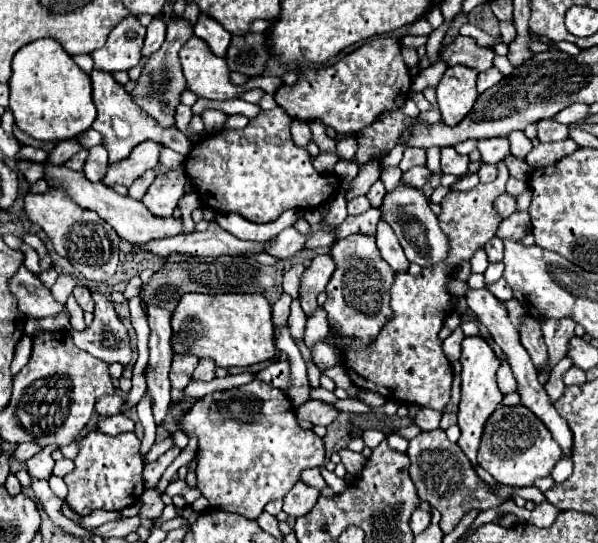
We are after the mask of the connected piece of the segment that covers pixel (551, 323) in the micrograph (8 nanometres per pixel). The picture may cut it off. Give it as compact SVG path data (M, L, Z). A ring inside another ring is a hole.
M544 319L542 321L542 335L546 341L546 347L550 349L550 363L552 369L568 349L568 339L574 335L576 323L572 319Z

